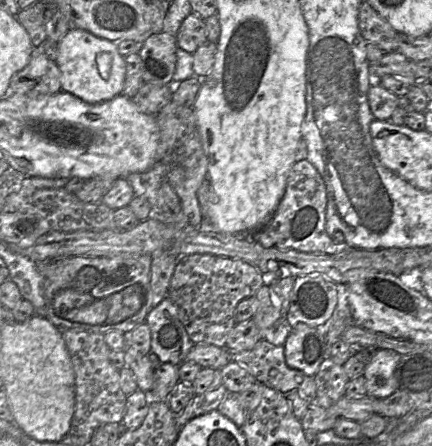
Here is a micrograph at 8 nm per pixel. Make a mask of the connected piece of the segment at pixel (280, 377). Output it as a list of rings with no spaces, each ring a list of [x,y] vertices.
[[[261,339],[256,345],[242,352],[230,352],[230,361],[242,365],[262,384],[283,394],[297,390],[308,400],[315,399],[314,376],[307,376],[285,362],[284,346],[276,346]]]

